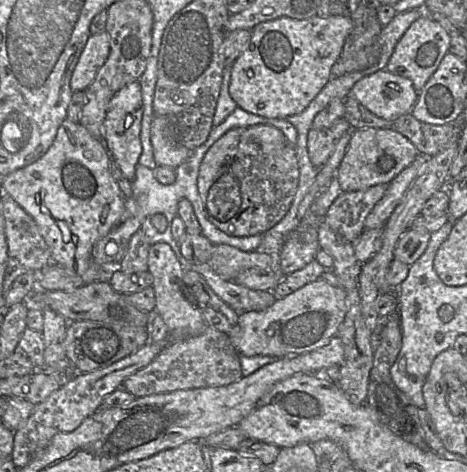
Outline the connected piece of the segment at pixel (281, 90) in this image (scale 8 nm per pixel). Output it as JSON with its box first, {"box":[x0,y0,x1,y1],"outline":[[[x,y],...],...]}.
{"box":[229,16,352,119],"outline":[[[315,16],[305,20],[280,17],[257,24],[251,30],[248,47],[232,65],[229,84],[231,98],[245,111],[267,118],[287,119],[300,114],[333,77],[332,67],[340,58],[352,29],[350,16]]]}

